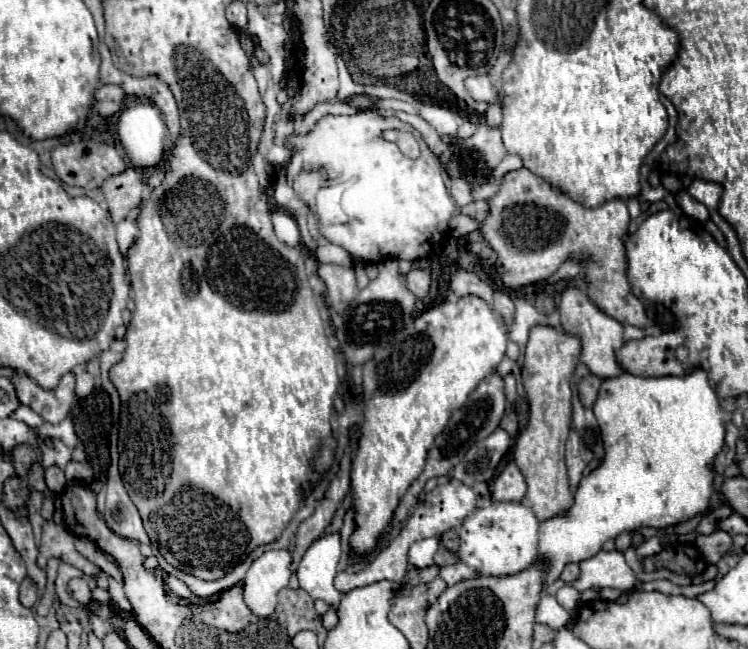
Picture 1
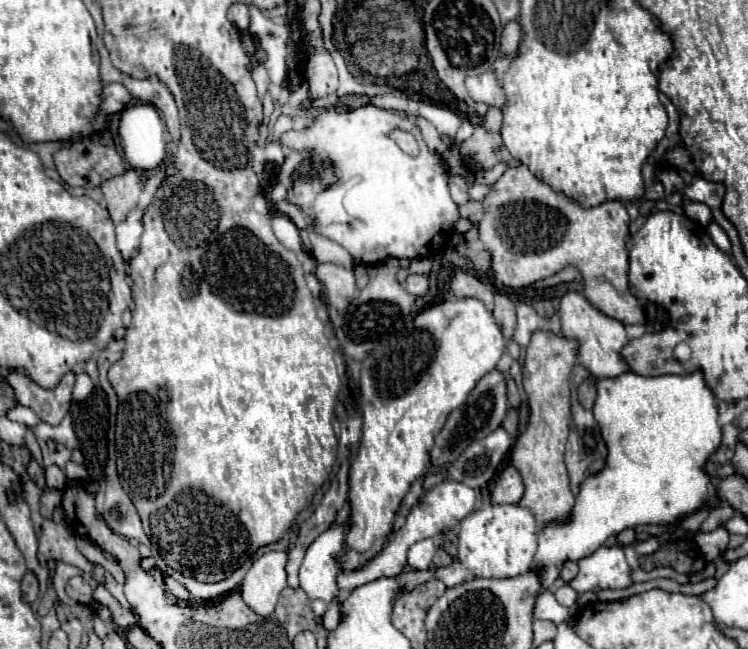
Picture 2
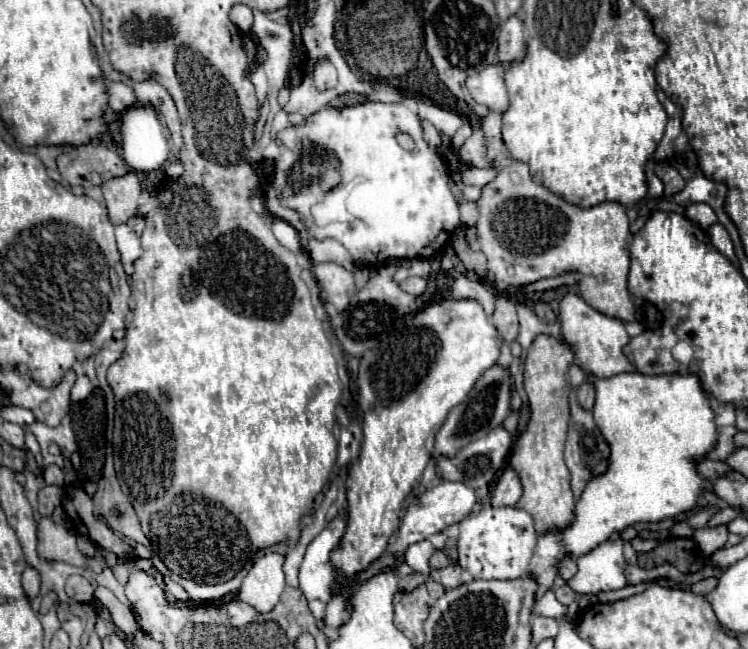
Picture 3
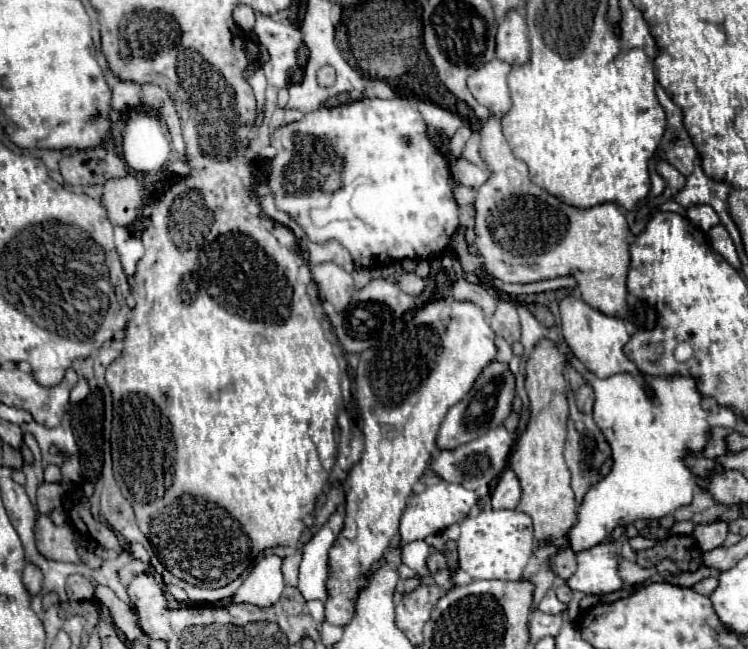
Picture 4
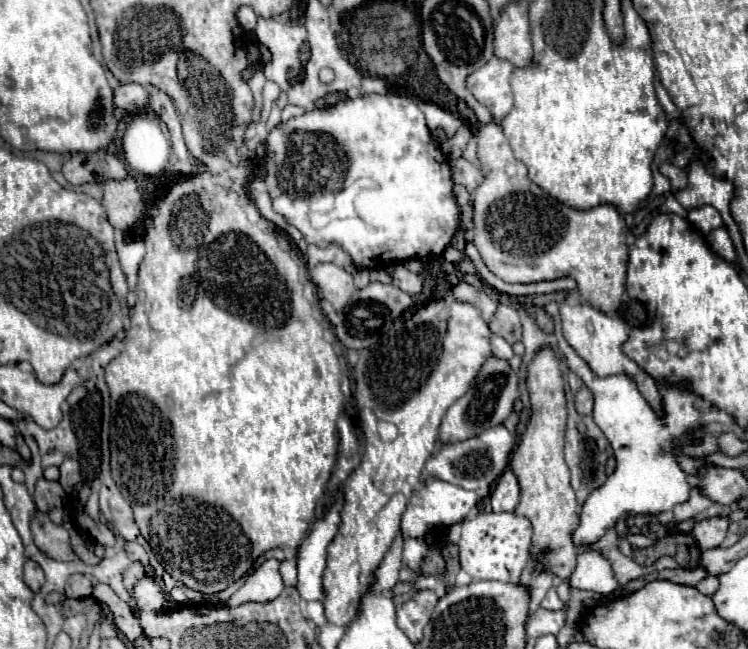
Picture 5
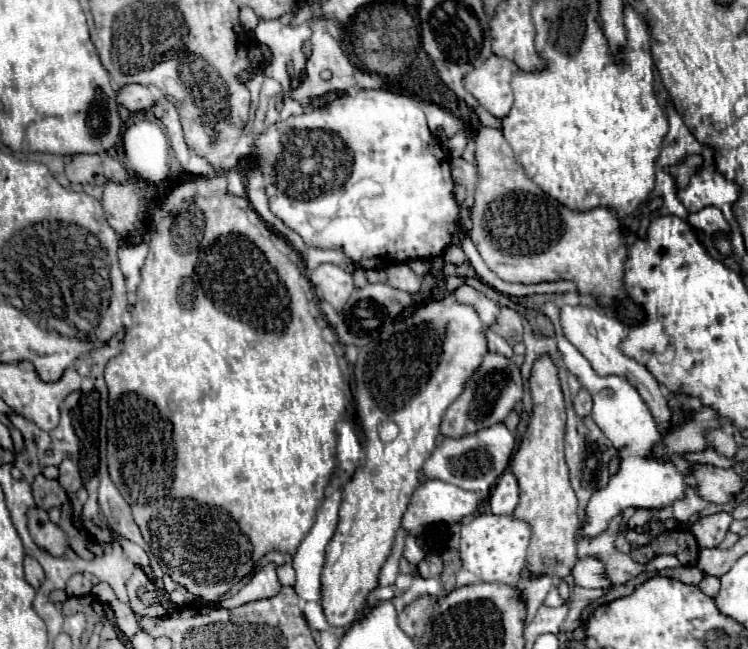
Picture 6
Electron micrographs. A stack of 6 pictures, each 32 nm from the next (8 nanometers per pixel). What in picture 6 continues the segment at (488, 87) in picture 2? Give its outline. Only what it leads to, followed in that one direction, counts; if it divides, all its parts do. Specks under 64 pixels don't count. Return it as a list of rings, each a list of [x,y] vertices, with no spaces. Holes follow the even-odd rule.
[[[492,54],[482,66],[464,76],[464,88],[478,100],[480,106],[502,120],[512,108],[510,78],[514,72],[518,72],[516,64]]]

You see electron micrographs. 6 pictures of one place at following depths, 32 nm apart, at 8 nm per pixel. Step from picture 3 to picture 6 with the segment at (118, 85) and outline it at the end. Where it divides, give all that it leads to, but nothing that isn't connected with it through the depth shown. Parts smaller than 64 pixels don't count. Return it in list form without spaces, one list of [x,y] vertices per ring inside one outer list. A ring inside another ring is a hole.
[[[128,84],[118,92],[118,104],[126,106],[130,112],[150,110],[158,102],[158,98],[160,94],[156,90],[142,84]]]

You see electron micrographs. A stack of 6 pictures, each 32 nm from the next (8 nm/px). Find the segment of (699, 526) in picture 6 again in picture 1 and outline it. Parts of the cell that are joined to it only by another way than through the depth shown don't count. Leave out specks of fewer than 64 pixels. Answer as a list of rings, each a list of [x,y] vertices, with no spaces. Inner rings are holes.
[[[718,528],[708,536],[696,536],[696,546],[710,564],[716,564],[722,556],[726,556],[730,552],[732,538],[728,532]]]

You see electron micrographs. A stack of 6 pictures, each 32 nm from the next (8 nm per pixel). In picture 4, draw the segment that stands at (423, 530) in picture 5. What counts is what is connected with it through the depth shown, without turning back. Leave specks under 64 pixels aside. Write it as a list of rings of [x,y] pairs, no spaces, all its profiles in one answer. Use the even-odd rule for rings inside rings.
[[[440,480],[436,484],[426,486],[422,492],[412,494],[412,498],[410,498],[410,502],[402,514],[402,520],[400,520],[402,544],[412,542],[412,540],[424,540],[430,534],[464,520],[476,502],[478,502],[476,494],[472,490],[460,488],[460,484],[448,484],[448,482]]]

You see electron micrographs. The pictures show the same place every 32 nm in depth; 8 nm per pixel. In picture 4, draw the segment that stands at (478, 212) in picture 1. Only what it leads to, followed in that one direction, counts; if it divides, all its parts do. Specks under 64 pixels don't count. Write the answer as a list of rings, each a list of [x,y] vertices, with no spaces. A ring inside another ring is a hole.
[[[472,204],[460,206],[460,226],[474,228],[474,216],[476,216],[476,210],[474,210]]]

